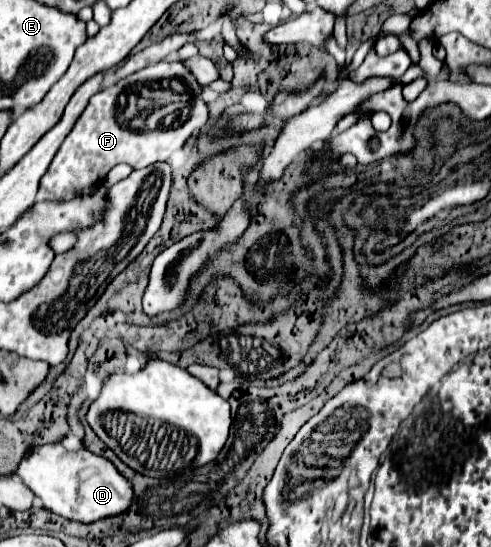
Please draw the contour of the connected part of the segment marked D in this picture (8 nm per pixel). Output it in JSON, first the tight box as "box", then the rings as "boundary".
{"box":[16,442,136,524],"boundary":[[[60,442],[50,446],[34,446],[30,456],[20,462],[16,474],[30,490],[34,490],[46,510],[82,524],[124,514],[136,500],[132,482],[118,474],[118,468],[108,458],[86,448],[70,452]]]}

